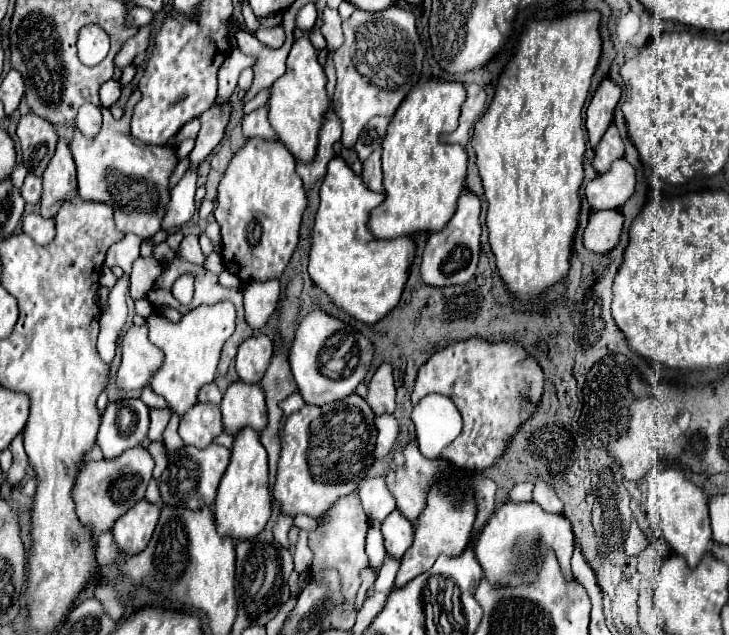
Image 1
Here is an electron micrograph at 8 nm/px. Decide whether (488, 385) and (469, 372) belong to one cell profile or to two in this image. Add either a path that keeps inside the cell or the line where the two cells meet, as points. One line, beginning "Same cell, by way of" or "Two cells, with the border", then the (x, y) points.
Same cell, by way of (482, 374)

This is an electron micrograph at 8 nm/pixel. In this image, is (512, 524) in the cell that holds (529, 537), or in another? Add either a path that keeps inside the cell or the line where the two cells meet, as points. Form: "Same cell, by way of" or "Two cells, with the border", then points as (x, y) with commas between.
Same cell, by way of (521, 529)

